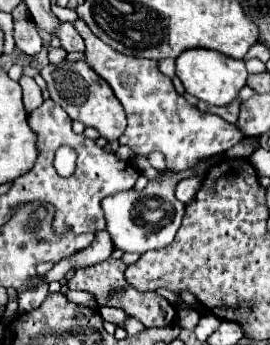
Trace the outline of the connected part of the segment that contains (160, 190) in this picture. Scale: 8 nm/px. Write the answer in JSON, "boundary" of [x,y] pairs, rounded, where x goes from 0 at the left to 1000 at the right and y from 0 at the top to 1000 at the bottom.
{"boundary":[[[711,490],[681,501],[630,501],[630,513],[600,525],[556,525],[519,559],[452,554],[393,571],[378,583],[378,606],[393,623],[393,670],[407,675],[422,716],[474,733],[533,733],[630,710],[681,623],[681,594],[644,571],[644,542],[667,519],[704,507],[719,507]]]}

